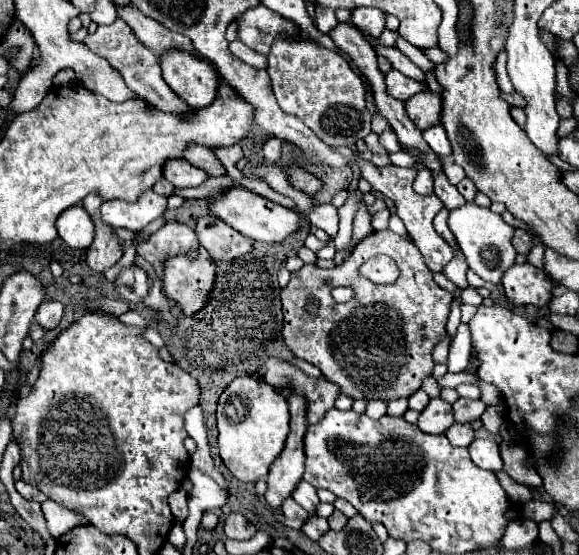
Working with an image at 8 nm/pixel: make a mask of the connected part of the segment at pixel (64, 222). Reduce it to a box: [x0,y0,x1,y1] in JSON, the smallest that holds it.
[56,204,94,248]

